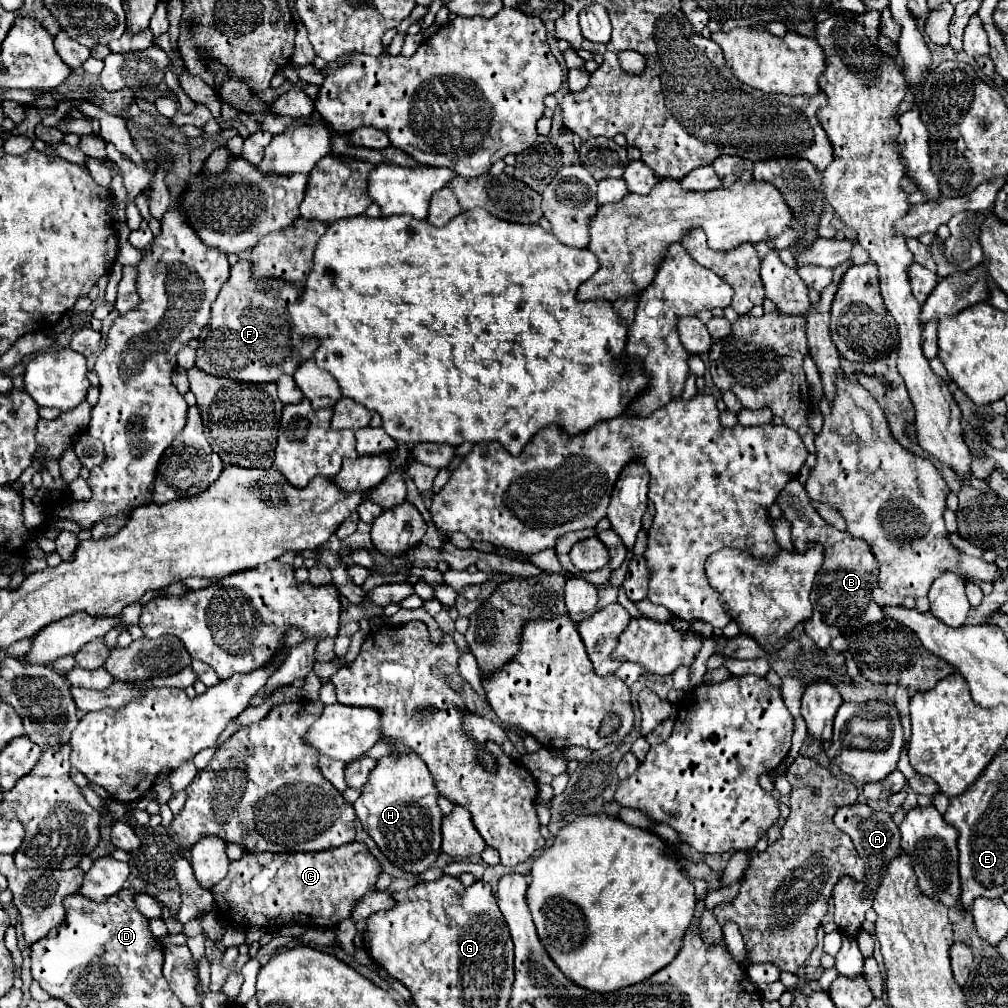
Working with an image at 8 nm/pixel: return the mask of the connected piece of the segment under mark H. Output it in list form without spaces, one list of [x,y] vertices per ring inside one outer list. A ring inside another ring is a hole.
[[[408,753],[404,757],[386,755],[378,761],[362,787],[362,793],[354,803],[354,811],[364,831],[376,841],[378,849],[392,865],[406,873],[422,873],[436,863],[440,853],[442,811],[436,805],[438,797],[434,779],[430,777],[426,763],[416,753]]]

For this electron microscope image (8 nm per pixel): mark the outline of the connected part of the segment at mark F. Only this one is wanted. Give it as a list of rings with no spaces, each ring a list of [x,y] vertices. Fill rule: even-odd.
[[[240,259],[232,267],[230,279],[226,281],[218,299],[212,305],[210,323],[202,329],[202,333],[198,337],[200,347],[196,351],[196,365],[202,371],[216,375],[216,377],[232,377],[232,379],[252,381],[252,383],[278,381],[278,377],[284,373],[294,375],[298,365],[302,365],[306,359],[310,359],[314,355],[314,351],[318,349],[316,337],[302,337],[300,333],[296,333],[290,311],[288,311],[288,305],[298,301],[298,297],[302,295],[302,289],[304,289],[302,283],[286,285],[286,281],[270,281],[270,285],[258,285],[258,281],[254,281],[250,261]]]

